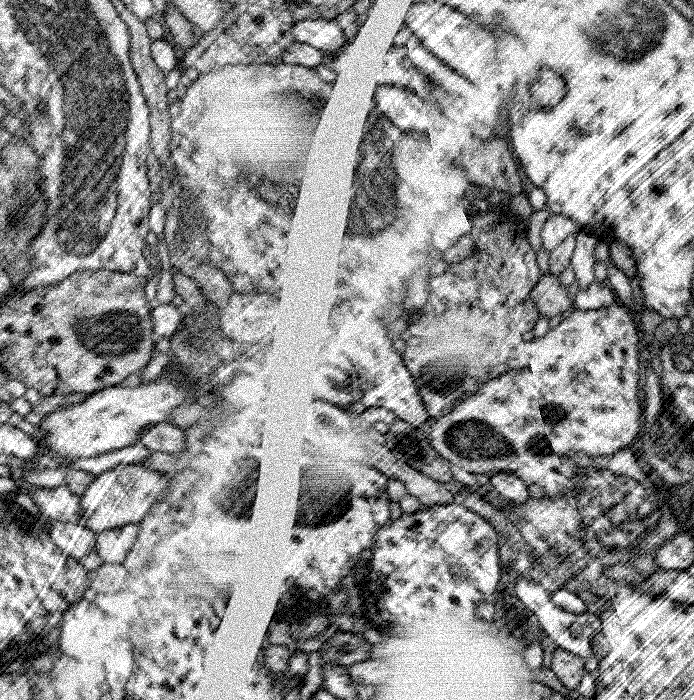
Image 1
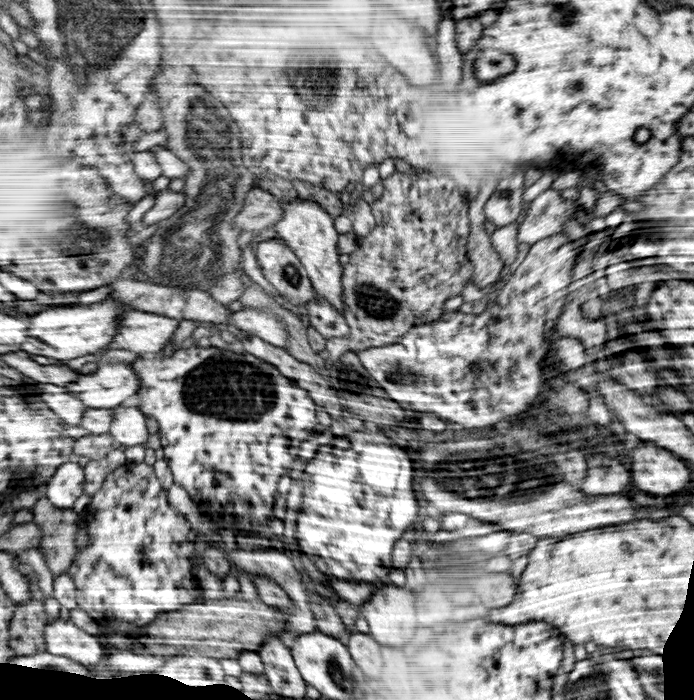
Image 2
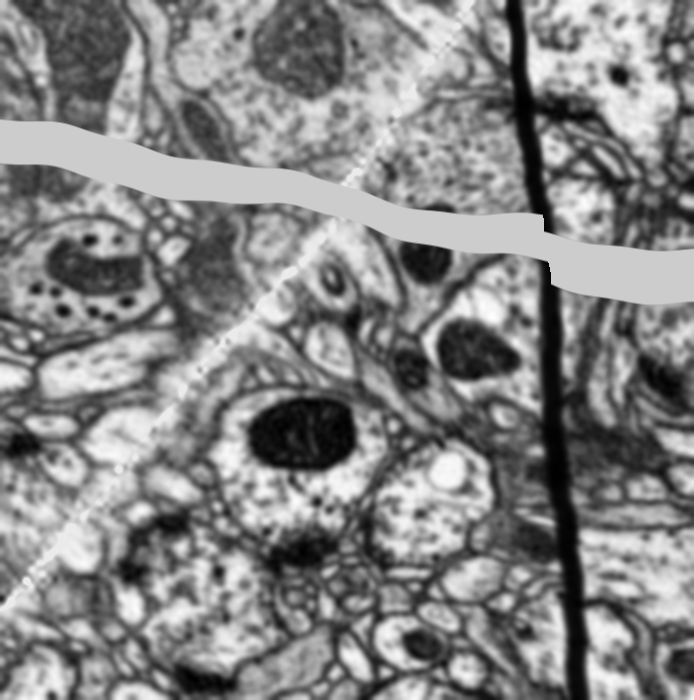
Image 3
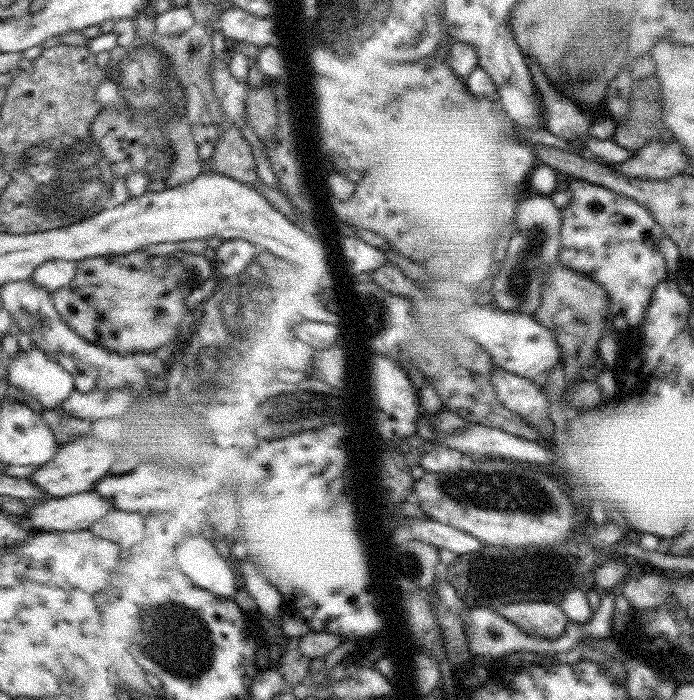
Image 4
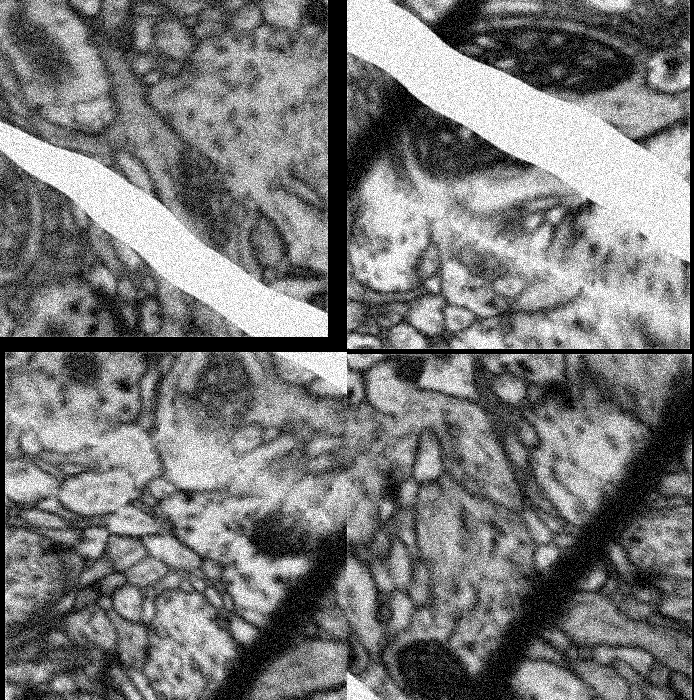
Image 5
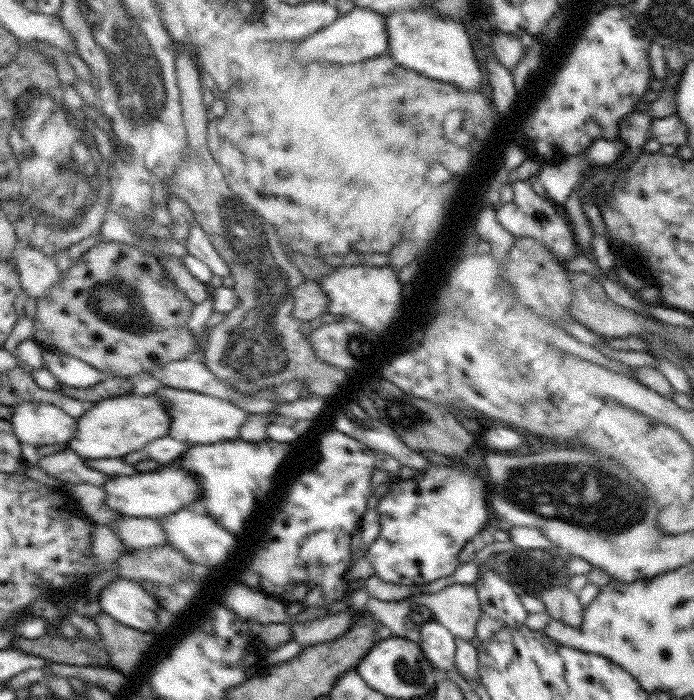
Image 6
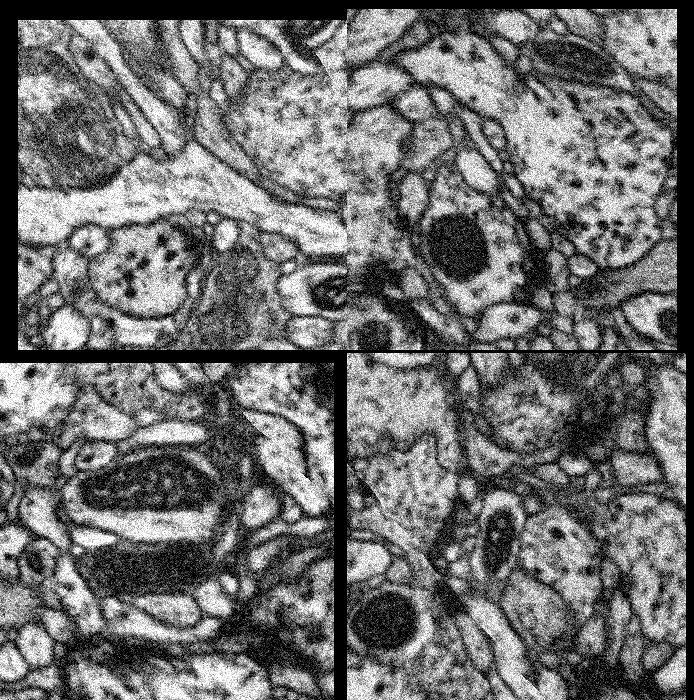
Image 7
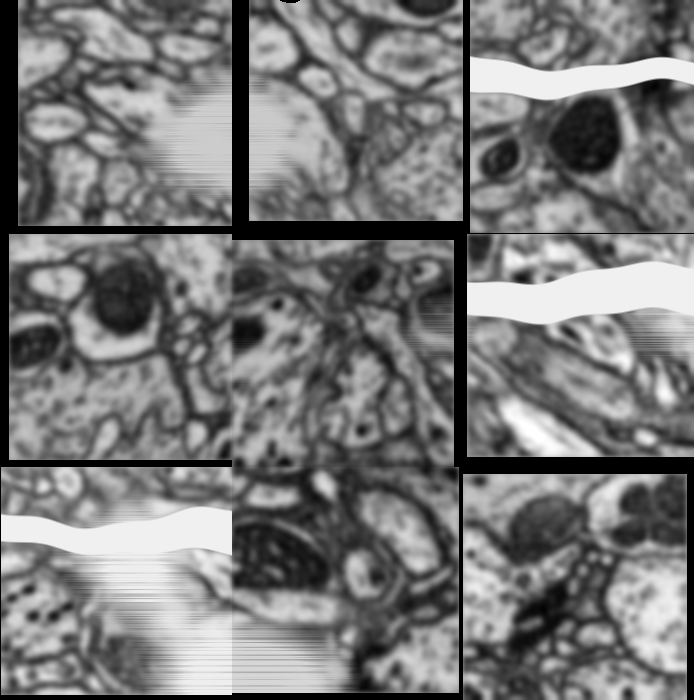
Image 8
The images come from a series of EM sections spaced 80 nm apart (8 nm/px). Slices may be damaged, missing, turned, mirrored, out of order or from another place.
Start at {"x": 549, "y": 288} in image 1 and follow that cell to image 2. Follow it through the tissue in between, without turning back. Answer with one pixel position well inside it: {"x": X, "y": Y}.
{"x": 486, "y": 271}

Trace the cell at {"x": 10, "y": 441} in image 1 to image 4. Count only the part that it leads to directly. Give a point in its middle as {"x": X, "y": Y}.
{"x": 23, "y": 438}

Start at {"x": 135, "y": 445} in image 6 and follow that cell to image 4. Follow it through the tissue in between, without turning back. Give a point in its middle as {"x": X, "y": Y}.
{"x": 83, "y": 464}

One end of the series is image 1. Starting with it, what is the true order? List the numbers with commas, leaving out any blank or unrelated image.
1, 3, 2, 6, 5, 8, 7, 4

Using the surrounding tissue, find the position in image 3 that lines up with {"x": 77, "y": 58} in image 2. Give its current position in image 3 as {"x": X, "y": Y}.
{"x": 76, "y": 85}

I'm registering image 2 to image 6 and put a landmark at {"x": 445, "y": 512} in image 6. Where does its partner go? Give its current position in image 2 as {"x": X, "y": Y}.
{"x": 370, "y": 493}

